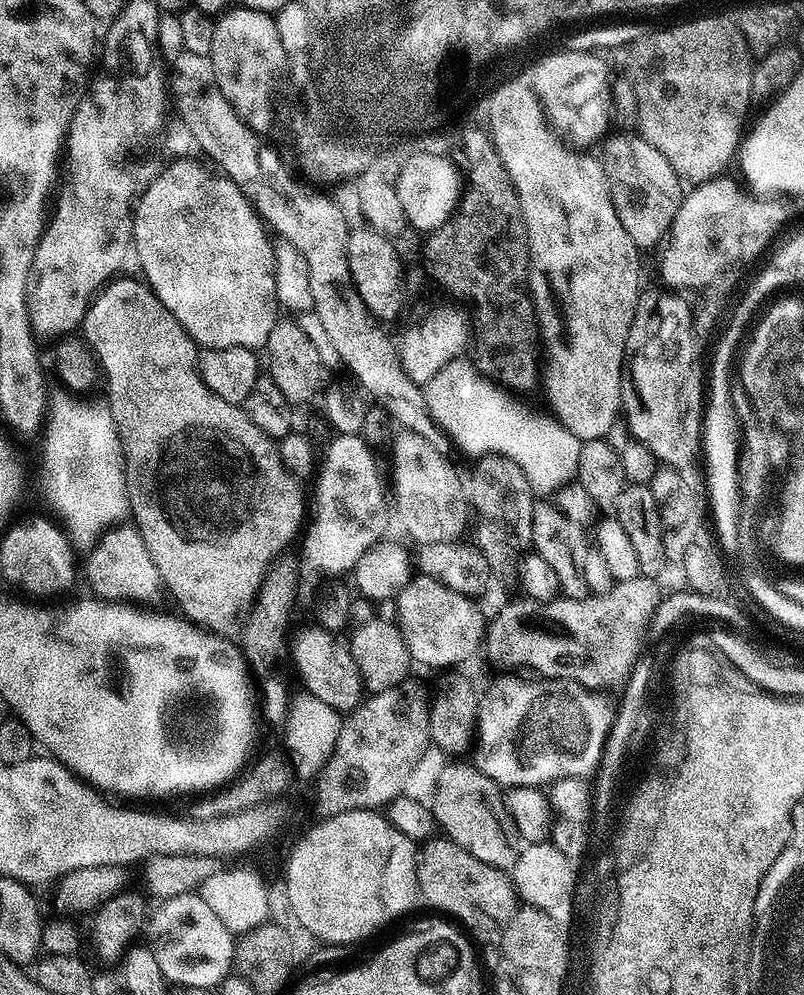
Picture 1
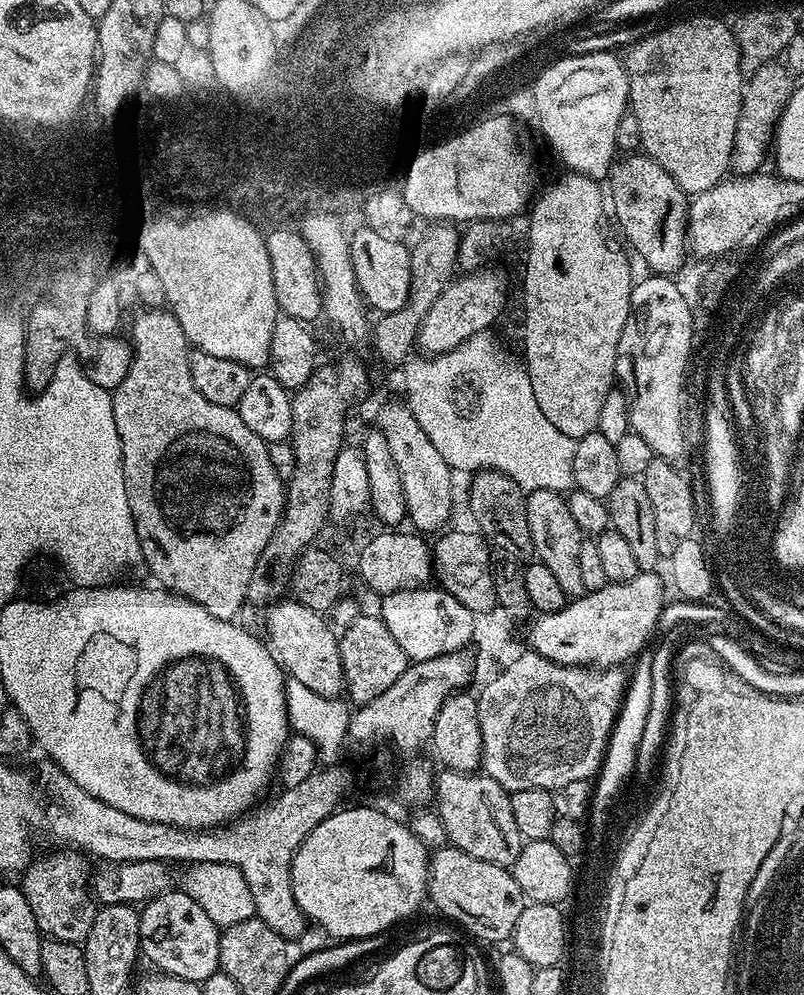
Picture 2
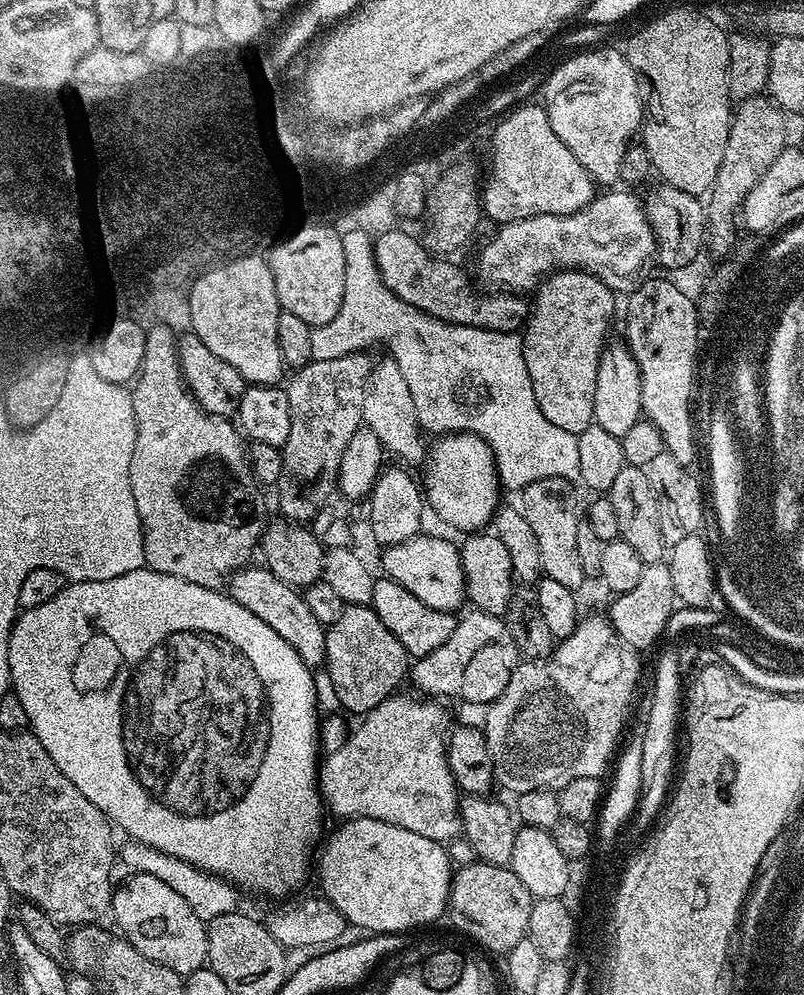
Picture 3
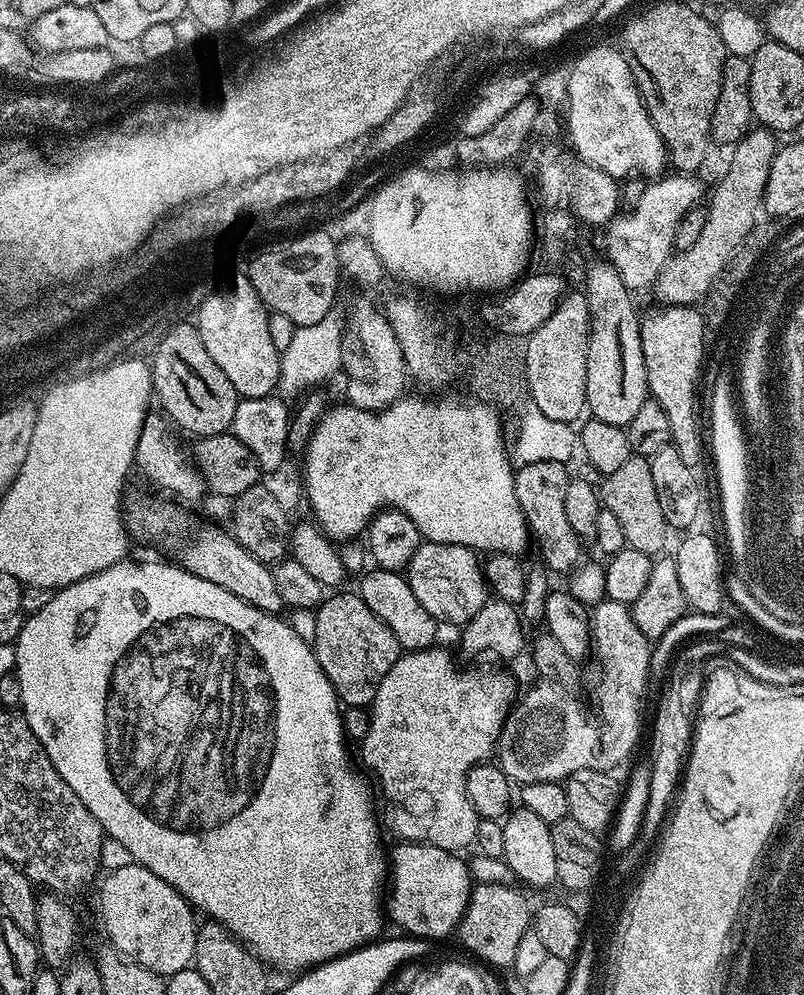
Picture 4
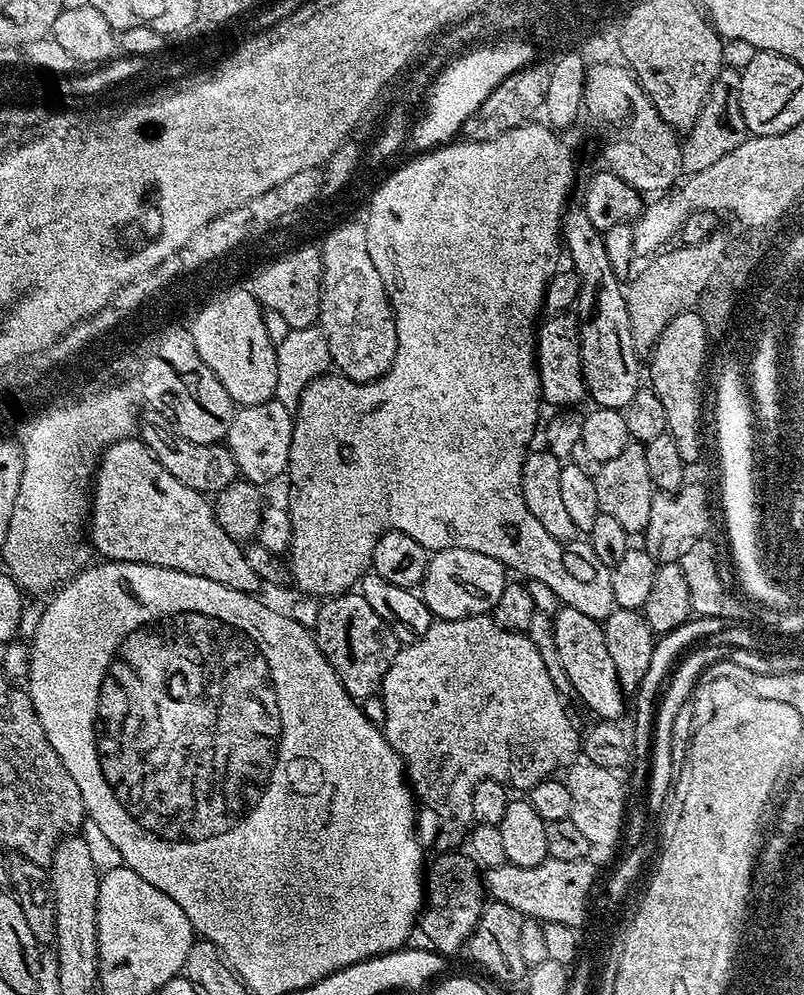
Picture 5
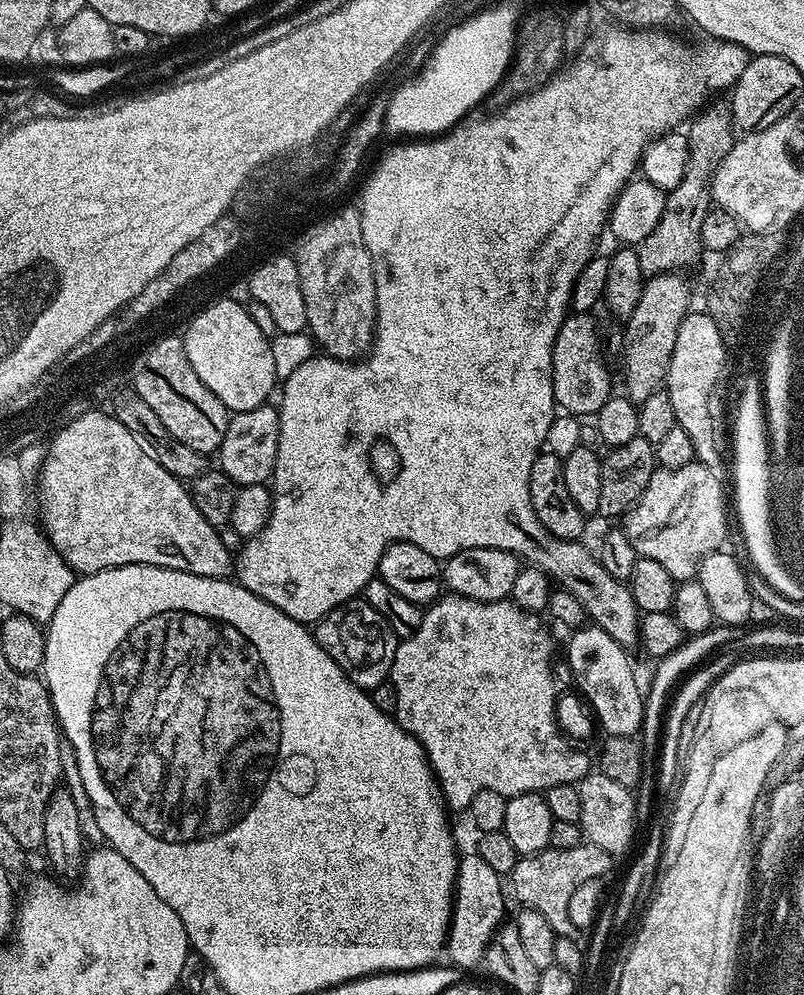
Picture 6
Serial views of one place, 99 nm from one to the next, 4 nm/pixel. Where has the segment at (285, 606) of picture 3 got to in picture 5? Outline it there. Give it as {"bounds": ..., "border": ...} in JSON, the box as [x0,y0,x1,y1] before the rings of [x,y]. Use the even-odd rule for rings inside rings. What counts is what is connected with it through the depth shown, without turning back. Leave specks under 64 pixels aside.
{"bounds":[90,438,262,594],"border":[[[125,438],[109,444],[96,465],[94,483],[90,488],[90,544],[108,562],[153,564],[194,574],[198,578],[210,578],[210,582],[249,594],[259,593],[262,588],[260,575],[250,562],[246,562],[244,548],[218,526],[209,497],[198,490],[190,490],[190,486],[182,486],[182,482],[178,482],[178,478],[174,478],[174,474],[170,474],[170,470],[166,470],[166,466],[162,466],[162,462],[158,462],[156,455],[138,438]]]}

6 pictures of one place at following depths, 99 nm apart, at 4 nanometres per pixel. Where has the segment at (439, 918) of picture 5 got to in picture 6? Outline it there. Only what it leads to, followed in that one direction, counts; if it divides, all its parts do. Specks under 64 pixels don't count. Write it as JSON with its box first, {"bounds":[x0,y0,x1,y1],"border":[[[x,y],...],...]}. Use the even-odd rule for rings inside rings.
{"bounds":[446,854,506,970],"border":[[[477,854],[471,856],[461,855],[456,865],[456,886],[452,897],[452,919],[448,926],[448,939],[446,941],[446,956],[456,968],[466,970],[475,964],[479,965],[484,958],[484,951],[492,941],[492,935],[501,924],[505,923],[504,916],[504,892],[506,896],[506,884],[502,876],[494,872],[489,863],[484,862]]]}

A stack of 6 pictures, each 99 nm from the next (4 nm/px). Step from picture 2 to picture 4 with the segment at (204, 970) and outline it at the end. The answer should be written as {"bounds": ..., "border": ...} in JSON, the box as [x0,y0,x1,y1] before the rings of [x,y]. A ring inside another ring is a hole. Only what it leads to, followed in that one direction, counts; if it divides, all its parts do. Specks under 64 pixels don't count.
{"bounds":[99,862,198,978],"border":[[[135,862],[107,873],[103,880],[99,885],[100,920],[111,947],[121,956],[165,978],[193,963],[198,920],[195,920],[192,905],[178,894],[178,890]]]}

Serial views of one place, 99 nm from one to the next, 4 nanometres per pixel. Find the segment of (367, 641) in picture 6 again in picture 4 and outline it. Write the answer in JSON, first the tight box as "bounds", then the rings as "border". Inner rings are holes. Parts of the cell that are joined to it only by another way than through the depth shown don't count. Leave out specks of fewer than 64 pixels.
{"bounds":[310,591,402,706],"border":[[[344,591],[329,595],[315,609],[316,625],[312,628],[310,643],[341,705],[368,706],[382,678],[386,678],[390,666],[394,666],[396,659],[402,655],[402,649],[390,626],[376,617],[363,598],[355,591]]]}

